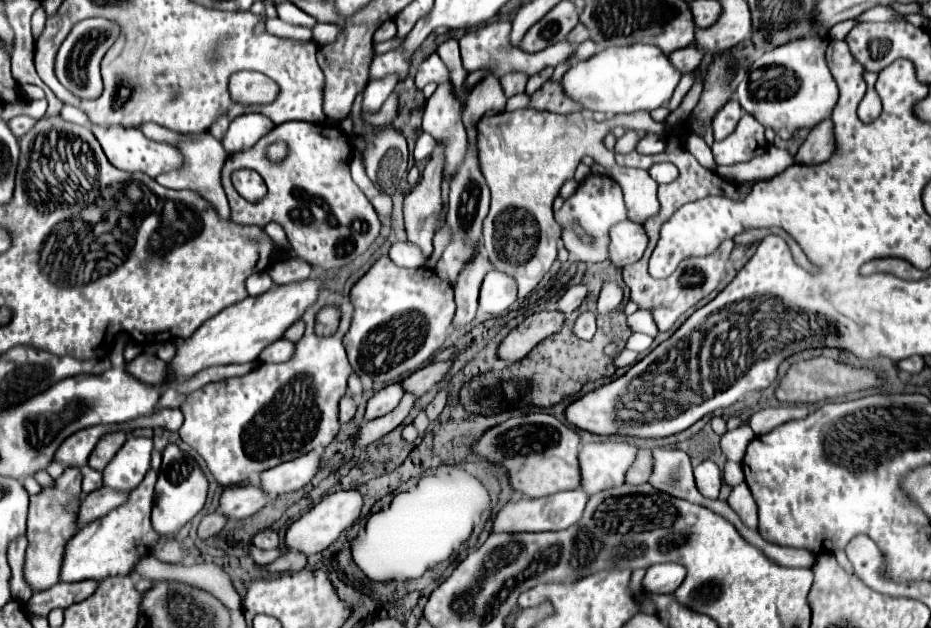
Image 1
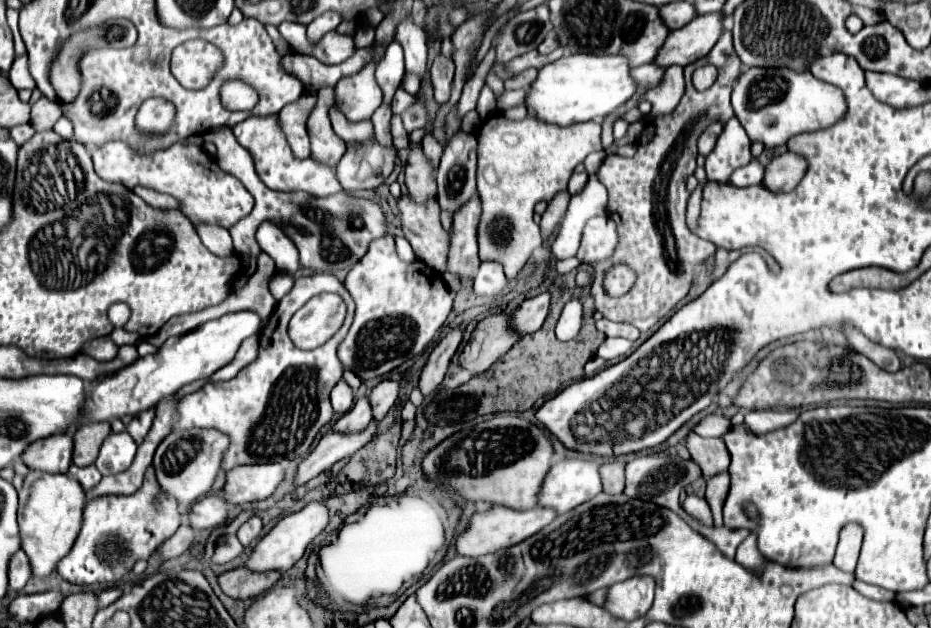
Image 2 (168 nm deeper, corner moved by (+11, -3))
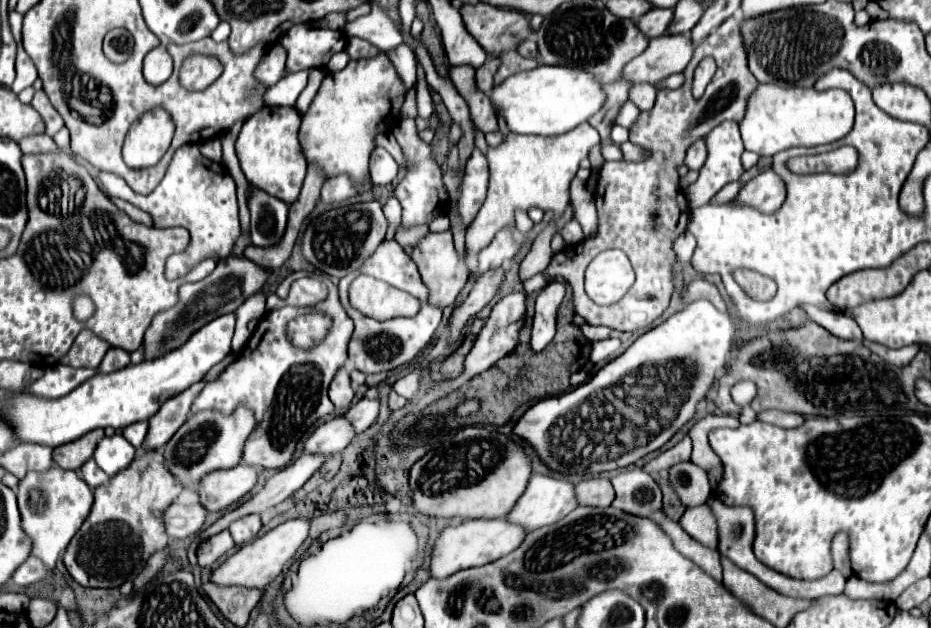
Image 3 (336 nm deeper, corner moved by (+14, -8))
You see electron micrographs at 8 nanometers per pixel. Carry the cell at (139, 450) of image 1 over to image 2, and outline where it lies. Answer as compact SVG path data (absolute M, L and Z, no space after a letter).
M127 432L109 434L101 446L95 466L103 476L115 476L131 466L135 454L137 454L137 444Z

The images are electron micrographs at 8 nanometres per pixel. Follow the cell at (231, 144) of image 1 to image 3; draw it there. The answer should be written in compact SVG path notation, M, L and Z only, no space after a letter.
M264 107L264 111L258 111L244 121L236 139L236 155L248 183L268 191L288 205L298 199L306 177L306 159L298 143L300 123L302 115L296 107Z

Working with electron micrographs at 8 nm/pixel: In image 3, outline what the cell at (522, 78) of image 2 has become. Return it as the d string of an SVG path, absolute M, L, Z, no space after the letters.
M508 51L508 55L500 57L500 67L496 71L496 83L500 85L506 77L518 73L518 71L526 71L526 69L534 69L538 65L536 59L522 59L522 55L518 51Z

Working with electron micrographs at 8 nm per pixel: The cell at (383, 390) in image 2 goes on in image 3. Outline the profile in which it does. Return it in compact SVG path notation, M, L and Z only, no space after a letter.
M360 399L356 405L352 405L344 415L340 415L344 419L348 419L348 423L352 423L356 433L366 431L374 419L378 417L378 401L374 399Z

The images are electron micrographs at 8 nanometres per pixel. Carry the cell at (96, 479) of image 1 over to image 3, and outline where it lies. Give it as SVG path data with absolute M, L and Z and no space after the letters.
M88 459L86 463L84 463L84 467L80 467L80 473L82 473L82 479L92 487L92 489L96 489L98 485L102 485L102 483L106 483L110 477L96 465L96 461L94 459Z

